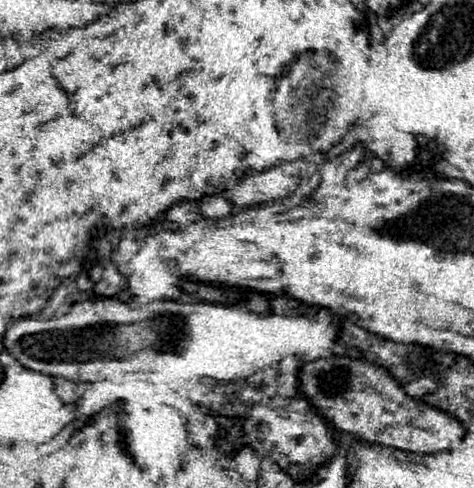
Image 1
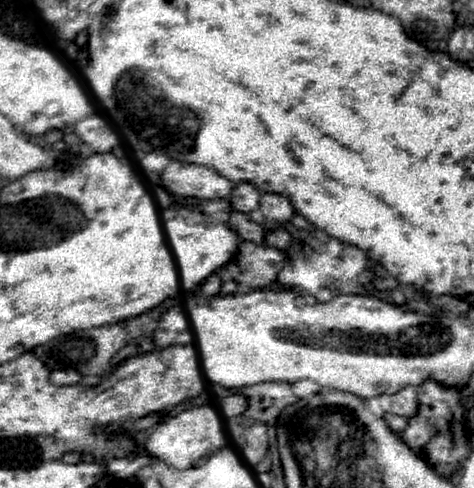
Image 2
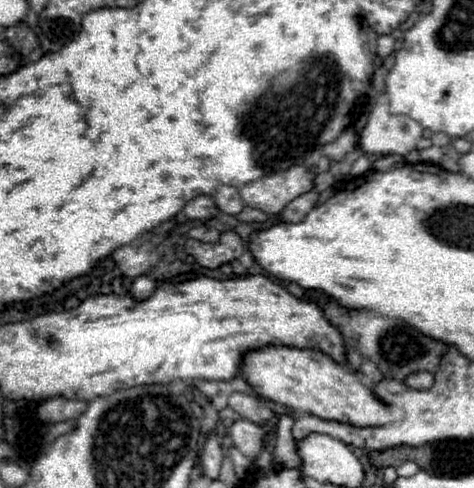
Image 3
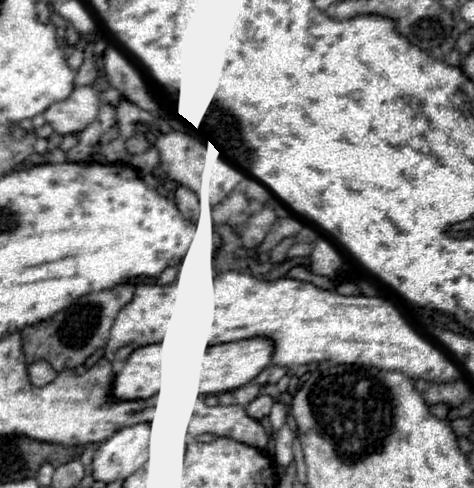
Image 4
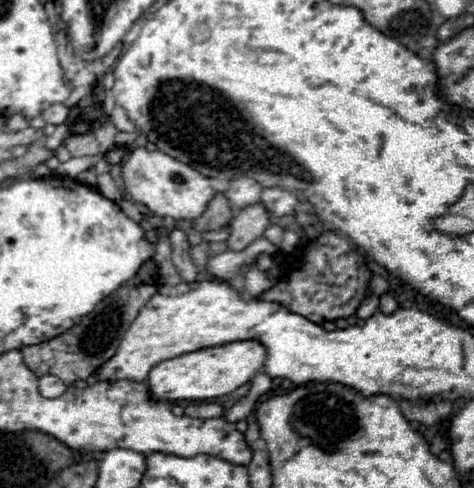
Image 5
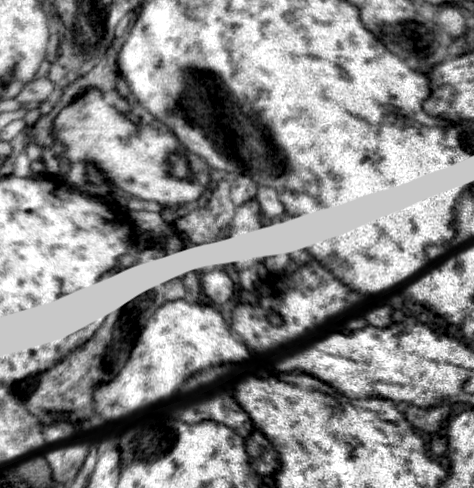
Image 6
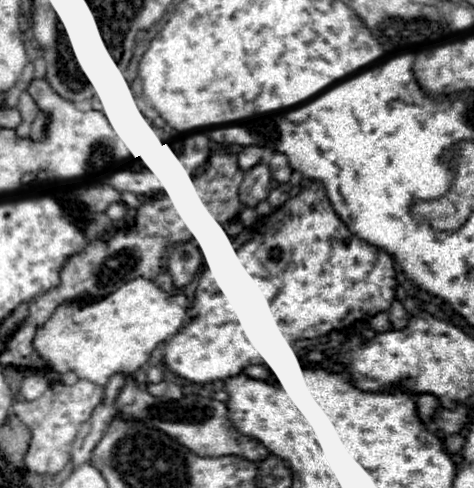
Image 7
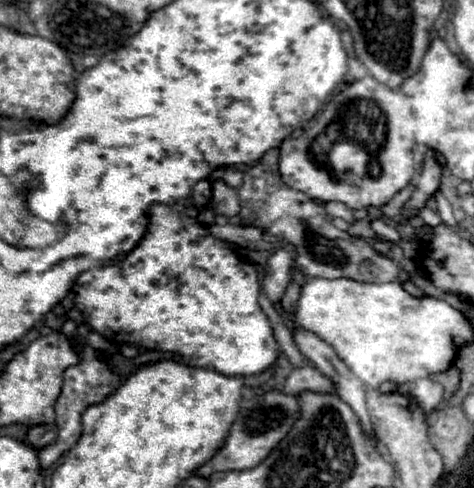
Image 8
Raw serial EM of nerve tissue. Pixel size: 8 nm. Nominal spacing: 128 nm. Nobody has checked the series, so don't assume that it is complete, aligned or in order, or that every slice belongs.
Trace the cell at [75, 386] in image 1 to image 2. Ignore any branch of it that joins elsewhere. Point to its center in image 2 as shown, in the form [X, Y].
[405, 406]

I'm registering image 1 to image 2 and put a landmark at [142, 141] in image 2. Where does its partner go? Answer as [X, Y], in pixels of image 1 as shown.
[322, 132]

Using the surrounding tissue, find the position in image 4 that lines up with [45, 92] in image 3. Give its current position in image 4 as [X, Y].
[451, 99]

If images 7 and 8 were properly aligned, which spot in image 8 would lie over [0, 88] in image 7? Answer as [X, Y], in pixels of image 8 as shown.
[469, 65]

